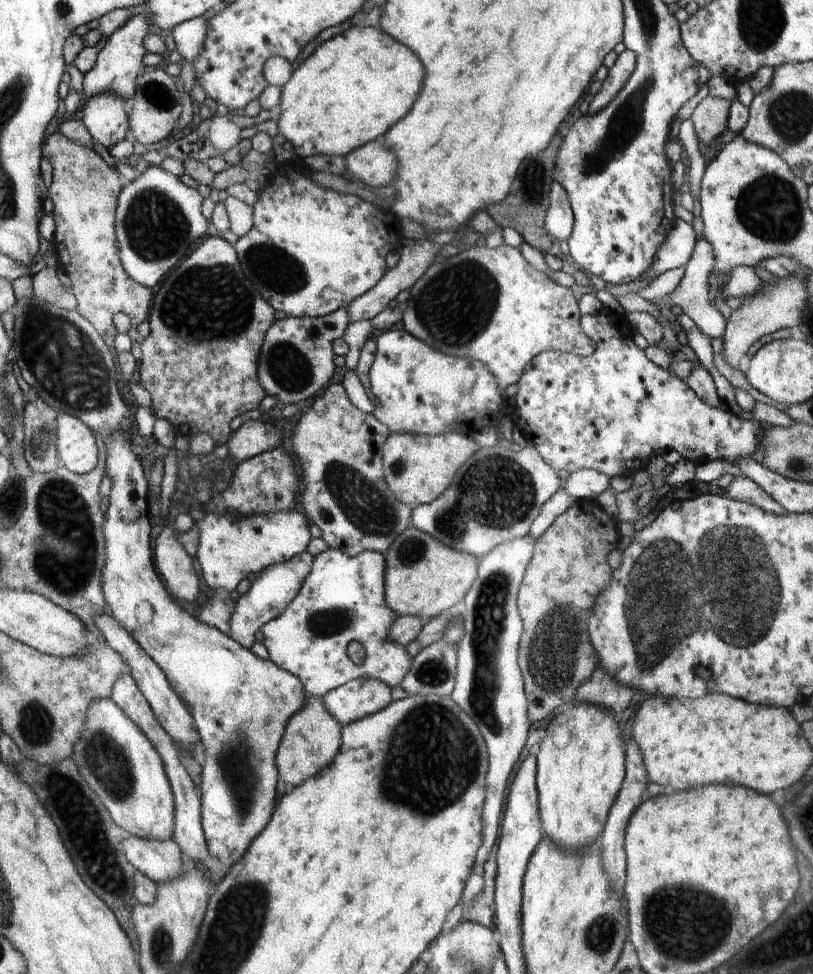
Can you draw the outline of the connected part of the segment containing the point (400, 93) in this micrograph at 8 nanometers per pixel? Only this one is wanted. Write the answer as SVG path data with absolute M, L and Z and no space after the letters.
M352 26L346 29L342 34L330 38L322 43L316 50L300 65L296 70L292 71L290 79L282 87L282 98L280 99L280 119L278 120L278 136L284 136L284 141L288 140L290 144L297 150L300 158L304 156L318 156L318 154L328 154L328 156L346 156L349 152L364 146L366 143L378 140L378 136L384 136L386 130L396 124L414 104L420 86L422 86L422 64L416 58L416 54L412 50L408 50L404 44L392 40L386 32L382 32L380 28L372 26Z

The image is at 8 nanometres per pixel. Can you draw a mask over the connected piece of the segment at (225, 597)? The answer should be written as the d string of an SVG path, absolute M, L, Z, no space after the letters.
M226 590L209 591L207 601L202 604L199 620L217 628L220 632L230 637L230 616L234 612L234 601L230 598L230 592Z

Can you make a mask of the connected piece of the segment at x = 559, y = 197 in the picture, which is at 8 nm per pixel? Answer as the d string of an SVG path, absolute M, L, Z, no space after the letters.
M552 182L549 206L545 216L545 230L548 236L564 242L570 238L574 226L574 215L566 190L560 182Z

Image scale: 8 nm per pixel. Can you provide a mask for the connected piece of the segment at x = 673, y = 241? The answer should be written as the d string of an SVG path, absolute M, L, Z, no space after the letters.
M678 218L664 238L664 244L658 248L652 266L646 271L648 280L654 281L668 270L678 267L684 268L694 252L696 240L693 226Z

